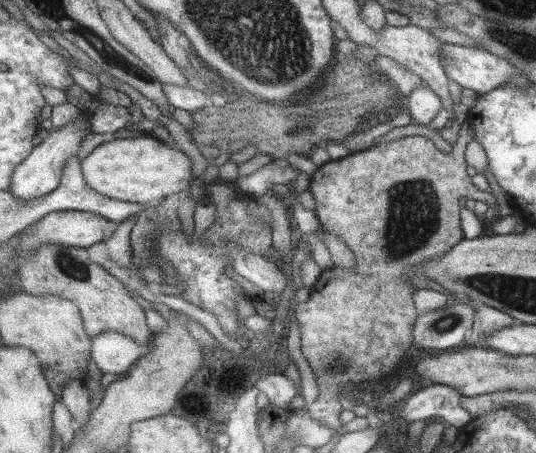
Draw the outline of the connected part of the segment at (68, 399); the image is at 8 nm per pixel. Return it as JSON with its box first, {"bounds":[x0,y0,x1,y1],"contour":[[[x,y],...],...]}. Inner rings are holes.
{"bounds":[61,378,93,429],"contour":[[[84,378],[71,379],[64,386],[61,402],[65,404],[75,418],[76,429],[82,429],[93,410],[93,407],[90,406],[90,391]]]}

